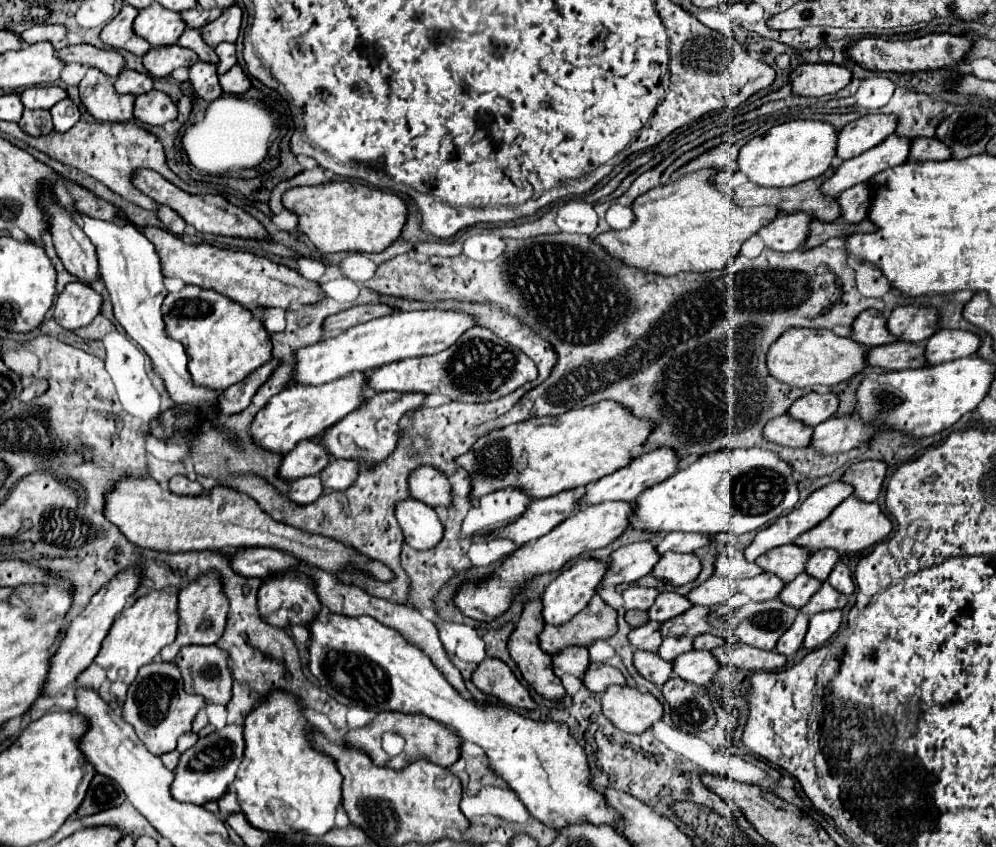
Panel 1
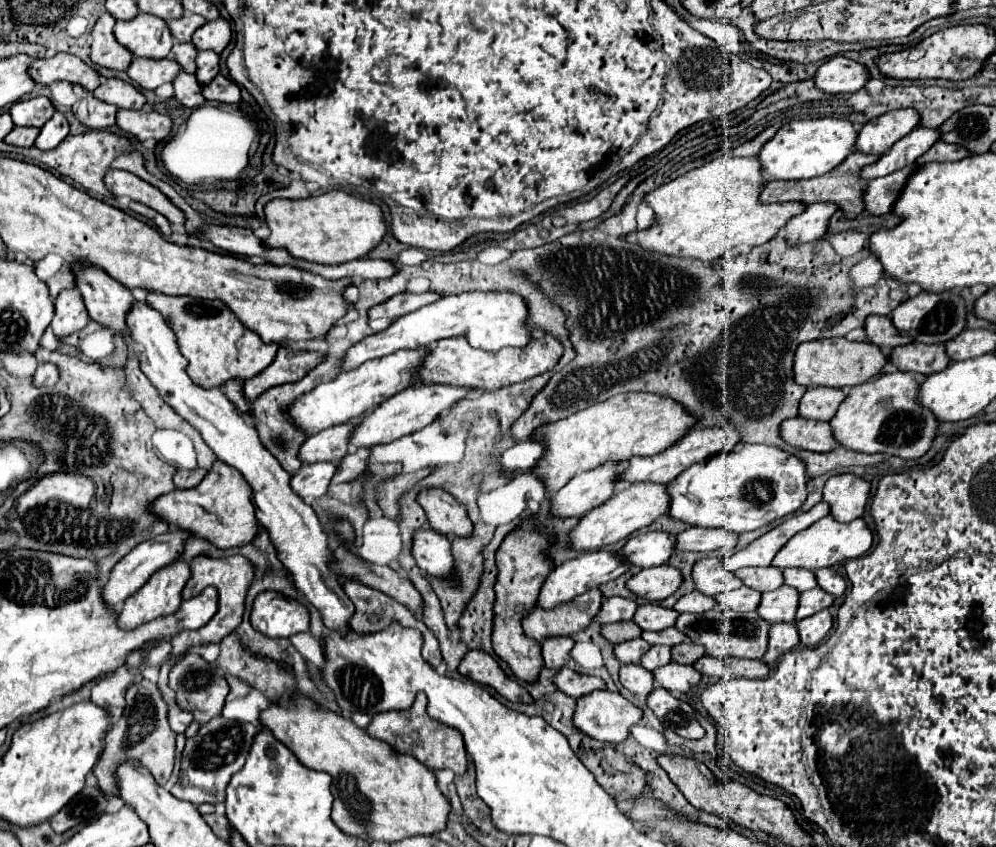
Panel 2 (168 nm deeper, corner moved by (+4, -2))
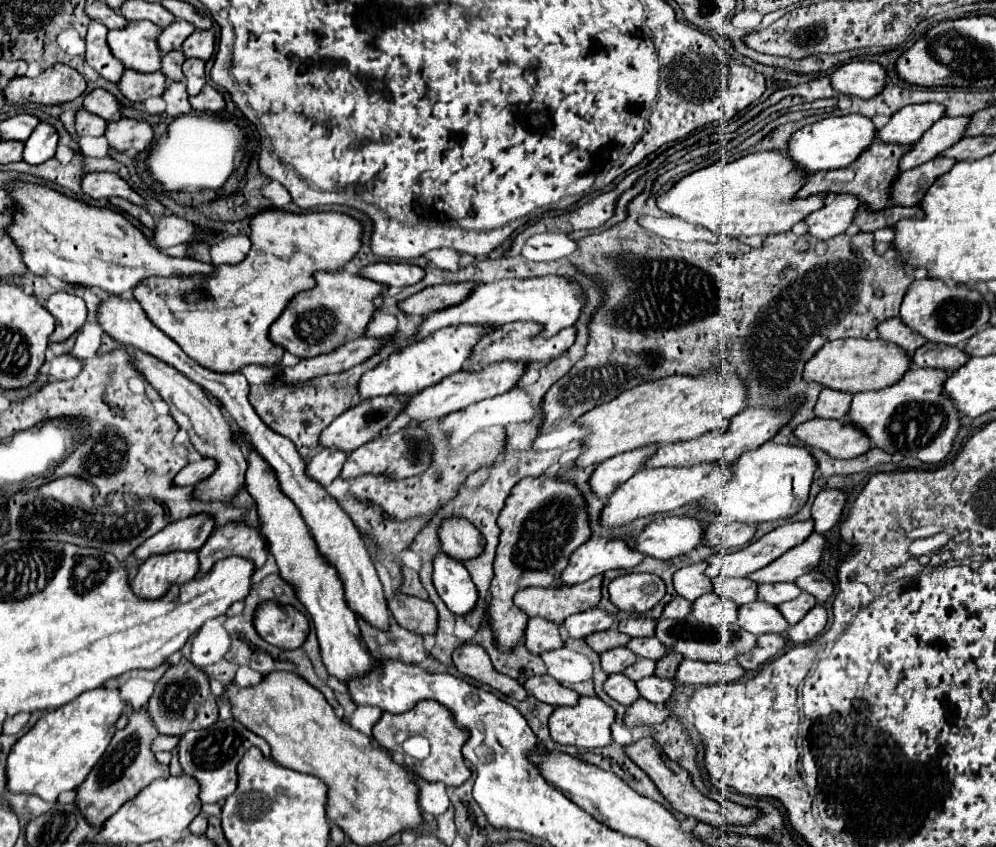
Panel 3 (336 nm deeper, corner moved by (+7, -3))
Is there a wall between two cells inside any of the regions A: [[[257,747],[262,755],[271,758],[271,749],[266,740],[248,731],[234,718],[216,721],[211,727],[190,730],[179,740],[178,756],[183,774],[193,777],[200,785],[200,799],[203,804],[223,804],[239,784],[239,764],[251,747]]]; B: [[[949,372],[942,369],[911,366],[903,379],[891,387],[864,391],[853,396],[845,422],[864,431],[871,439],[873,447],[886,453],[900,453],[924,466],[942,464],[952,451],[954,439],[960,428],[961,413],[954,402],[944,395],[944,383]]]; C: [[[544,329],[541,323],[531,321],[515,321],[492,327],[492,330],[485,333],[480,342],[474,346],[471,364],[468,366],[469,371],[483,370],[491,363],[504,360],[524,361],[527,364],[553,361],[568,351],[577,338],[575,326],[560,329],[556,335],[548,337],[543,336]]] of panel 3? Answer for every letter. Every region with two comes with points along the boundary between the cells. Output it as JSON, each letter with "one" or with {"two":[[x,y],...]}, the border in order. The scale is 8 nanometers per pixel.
{"A":"one","B":"one","C":"one"}

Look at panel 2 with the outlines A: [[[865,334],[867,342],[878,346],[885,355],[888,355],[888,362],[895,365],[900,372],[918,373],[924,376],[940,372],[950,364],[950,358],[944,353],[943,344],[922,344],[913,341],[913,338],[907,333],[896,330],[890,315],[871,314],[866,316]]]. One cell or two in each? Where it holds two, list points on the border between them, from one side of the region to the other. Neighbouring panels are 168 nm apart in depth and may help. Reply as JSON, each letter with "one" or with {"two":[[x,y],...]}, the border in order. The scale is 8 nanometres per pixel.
{"A":{"two":[[914,341],[897,345],[888,355]]}}

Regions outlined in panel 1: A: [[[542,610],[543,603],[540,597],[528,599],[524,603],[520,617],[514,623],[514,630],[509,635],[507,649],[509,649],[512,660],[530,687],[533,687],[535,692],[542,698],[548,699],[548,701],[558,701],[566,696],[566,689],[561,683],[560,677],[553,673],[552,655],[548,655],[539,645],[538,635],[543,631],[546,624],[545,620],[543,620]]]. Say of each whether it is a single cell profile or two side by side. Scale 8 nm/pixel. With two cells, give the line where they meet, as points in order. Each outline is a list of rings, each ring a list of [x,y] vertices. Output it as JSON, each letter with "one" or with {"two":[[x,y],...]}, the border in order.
{"A":"one"}

